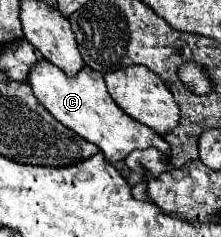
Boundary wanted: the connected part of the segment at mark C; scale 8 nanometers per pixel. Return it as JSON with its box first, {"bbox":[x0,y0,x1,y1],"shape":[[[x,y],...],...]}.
{"bbox":[28,60,170,164],"shape":[[[42,60],[32,68],[28,82],[34,90],[34,96],[52,112],[52,116],[84,140],[96,144],[108,162],[114,164],[118,160],[124,160],[132,150],[144,150],[150,146],[158,148],[166,160],[170,158],[170,146],[166,144],[166,140],[154,134],[152,128],[130,120],[130,116],[126,116],[126,112],[122,112],[122,108],[118,108],[114,100],[110,100],[102,74],[94,72],[92,68],[84,66],[76,78],[68,78],[60,68],[56,68],[48,60]]]}

